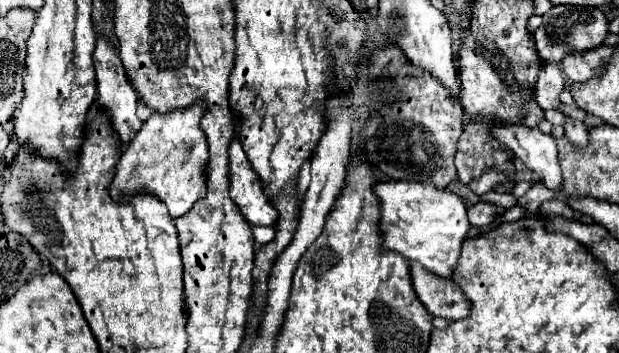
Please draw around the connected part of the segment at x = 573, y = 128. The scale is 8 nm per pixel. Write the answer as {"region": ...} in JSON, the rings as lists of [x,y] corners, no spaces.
{"region":[[[568,119],[564,123],[564,133],[574,145],[586,145],[588,143],[588,127],[582,121]]]}

